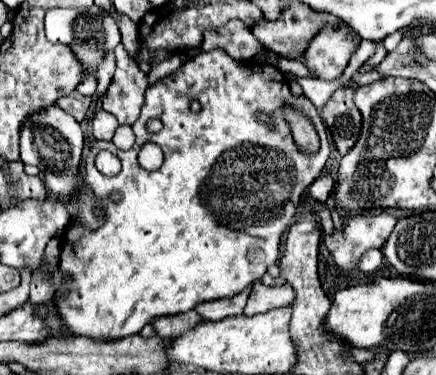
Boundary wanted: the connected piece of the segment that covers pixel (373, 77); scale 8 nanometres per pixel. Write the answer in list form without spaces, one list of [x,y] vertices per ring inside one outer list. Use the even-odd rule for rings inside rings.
[[[375,70],[368,72],[366,74],[361,74],[359,71],[357,71],[354,74],[352,80],[356,82],[359,86],[363,86],[371,84],[381,78],[383,78],[383,76],[378,72],[375,72]]]

